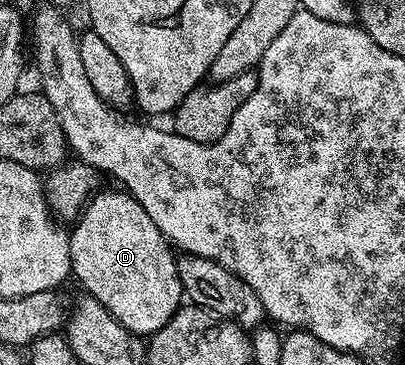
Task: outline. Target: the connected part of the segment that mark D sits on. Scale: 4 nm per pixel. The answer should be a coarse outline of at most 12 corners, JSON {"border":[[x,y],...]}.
{"border":[[127,191],[71,226],[72,277],[147,339],[182,304],[173,246]]}

